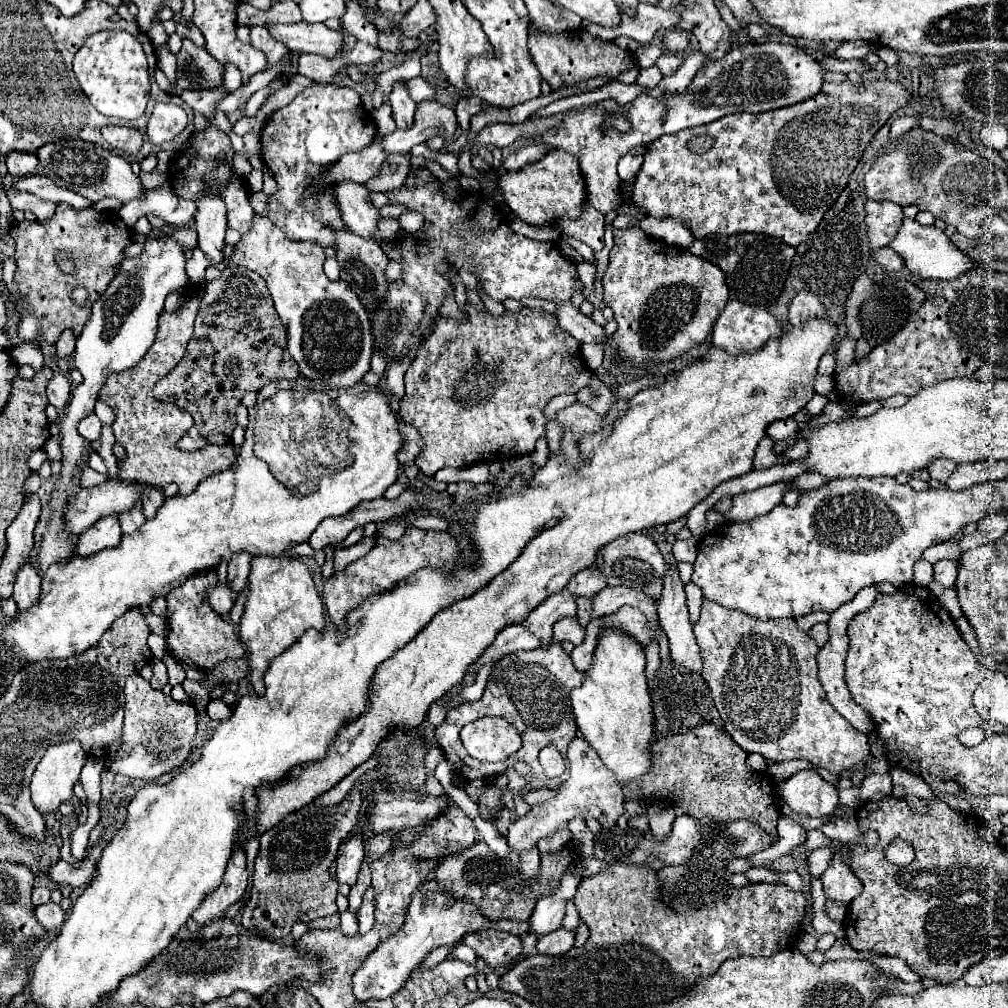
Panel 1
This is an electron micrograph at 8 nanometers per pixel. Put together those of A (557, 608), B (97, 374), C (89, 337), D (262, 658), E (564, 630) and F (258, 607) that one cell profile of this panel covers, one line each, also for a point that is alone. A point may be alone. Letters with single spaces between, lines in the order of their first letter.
A
B C
D F
E

